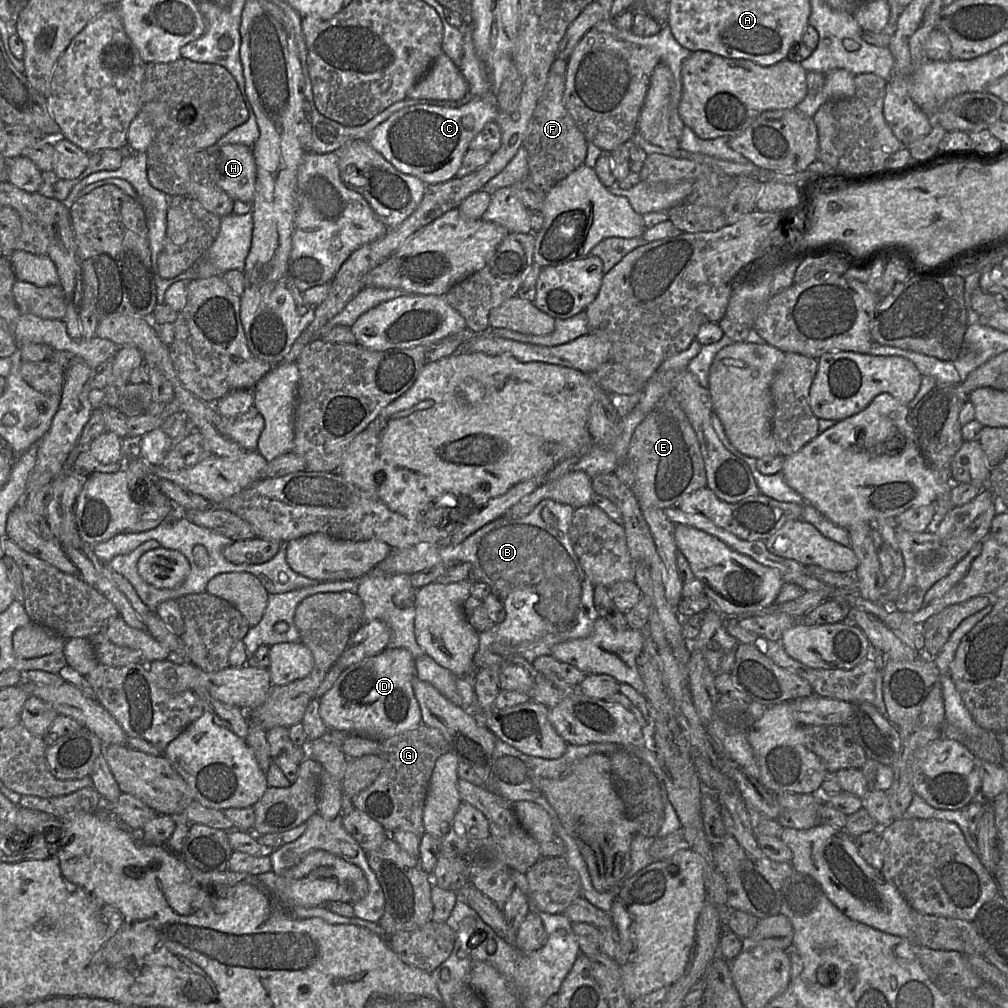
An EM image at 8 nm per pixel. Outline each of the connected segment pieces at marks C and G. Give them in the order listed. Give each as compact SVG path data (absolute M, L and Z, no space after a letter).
M490 89L480 97L457 108L416 104L405 107L379 124L366 138L367 142L402 173L417 177L426 185L448 181L454 177L462 164L472 139L483 129L484 125L496 121L498 107L493 91Z
M421 723L384 740L350 734L339 749L348 760L363 755L378 755L383 760L383 767L375 781L353 797L354 808L380 823L388 833L401 829L422 836L425 833L423 810L429 781L436 760L448 751L442 733Z

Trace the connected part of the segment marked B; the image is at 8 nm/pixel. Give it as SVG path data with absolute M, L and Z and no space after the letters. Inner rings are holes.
M545 499L538 503L527 515L520 518L512 519L500 517L483 526L481 529L479 529L474 534L470 535L464 541L457 545L434 546L428 545L426 543L421 543L412 547L391 549L389 555L368 574L411 575L423 571L425 569L440 565L442 563L469 562L472 565L472 571L470 573L469 581L487 583L491 588L491 594L497 597L504 604L504 608L506 611L506 617L503 622L497 624L495 623L495 625L488 631L479 633L479 648L477 651L490 651L492 653L501 655L502 657L520 655L532 664L536 658L543 655L550 655L553 647L559 643L589 636L594 629L595 621L599 618L599 614L594 606L594 585L586 576L579 562L579 559L573 549L569 536L569 528L574 512L575 509L570 505L562 504L551 499Z

